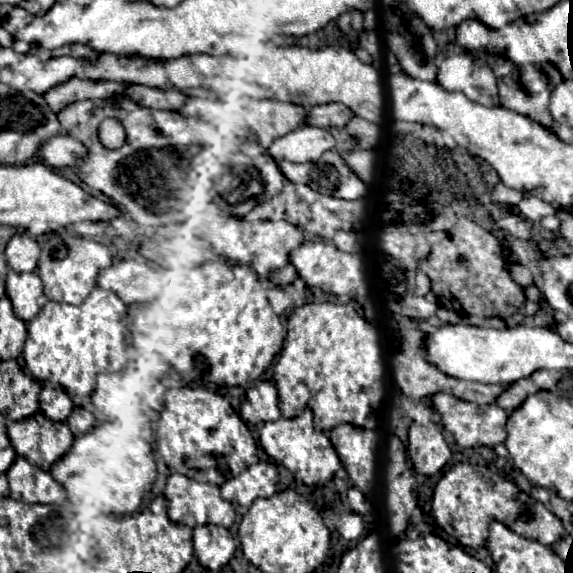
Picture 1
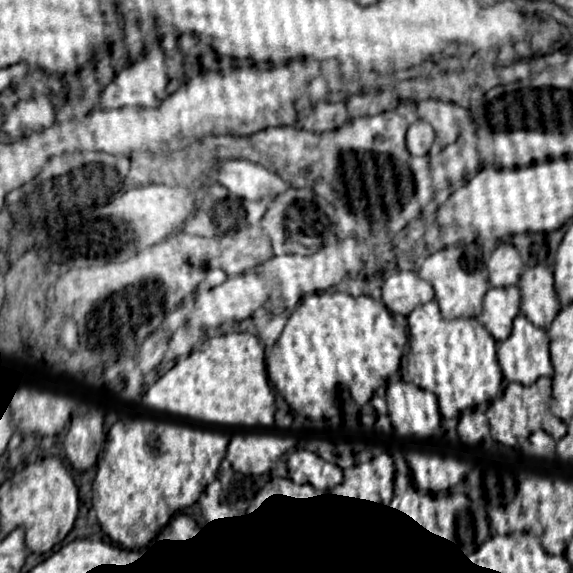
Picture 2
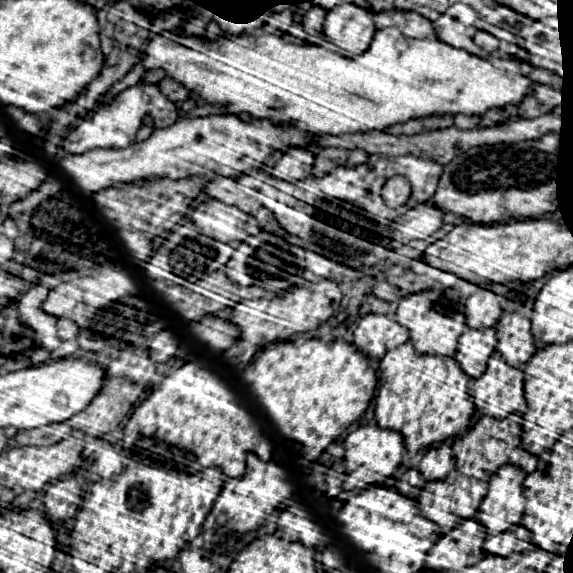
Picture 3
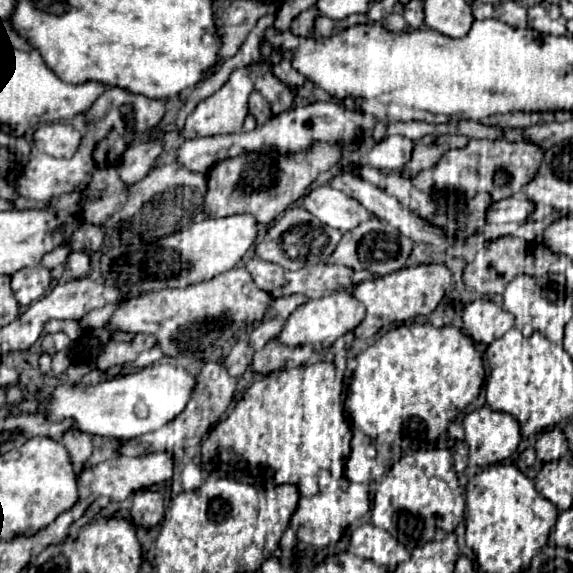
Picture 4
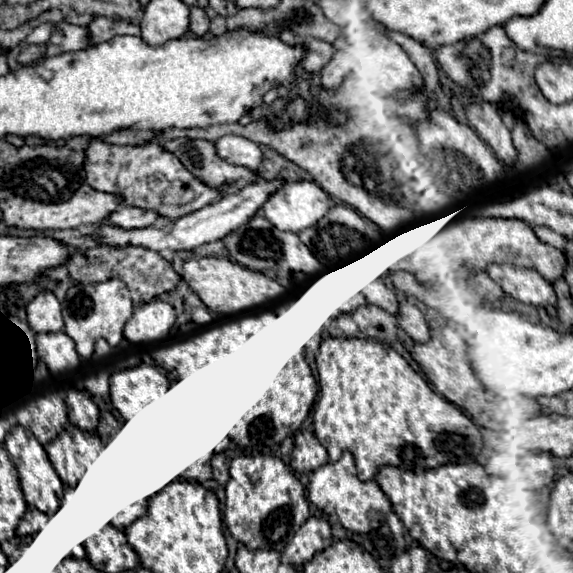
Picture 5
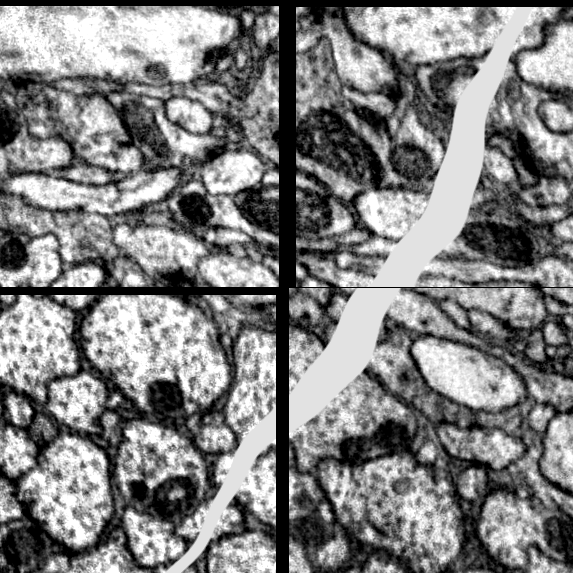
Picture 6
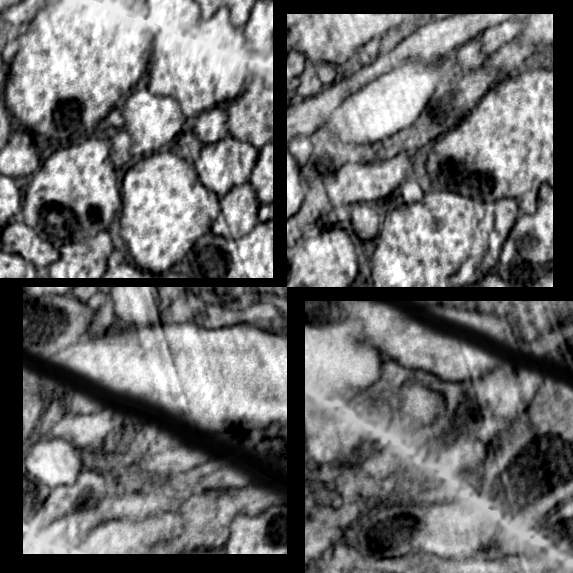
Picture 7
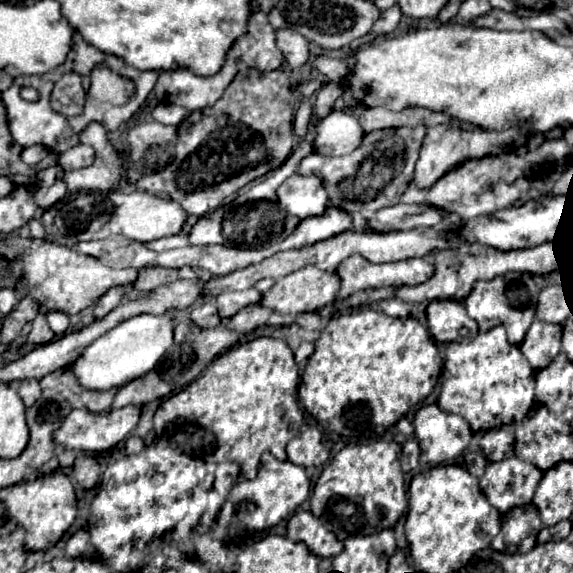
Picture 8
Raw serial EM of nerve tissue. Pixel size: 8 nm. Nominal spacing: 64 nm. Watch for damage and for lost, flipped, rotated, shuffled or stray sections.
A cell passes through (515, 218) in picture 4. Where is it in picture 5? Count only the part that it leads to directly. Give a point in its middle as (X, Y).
(128, 217)

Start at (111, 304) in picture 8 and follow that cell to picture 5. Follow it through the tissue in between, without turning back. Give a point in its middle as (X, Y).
(530, 288)

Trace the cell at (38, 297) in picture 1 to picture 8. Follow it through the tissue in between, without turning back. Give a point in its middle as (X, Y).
(541, 344)

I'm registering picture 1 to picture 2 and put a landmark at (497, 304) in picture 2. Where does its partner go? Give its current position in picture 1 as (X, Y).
(27, 287)

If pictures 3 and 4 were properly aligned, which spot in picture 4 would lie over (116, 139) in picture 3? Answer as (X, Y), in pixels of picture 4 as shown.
(228, 123)

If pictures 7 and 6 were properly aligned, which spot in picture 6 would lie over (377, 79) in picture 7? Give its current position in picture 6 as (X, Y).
(466, 346)

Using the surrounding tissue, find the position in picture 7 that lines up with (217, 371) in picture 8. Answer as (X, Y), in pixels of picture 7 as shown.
(489, 107)

